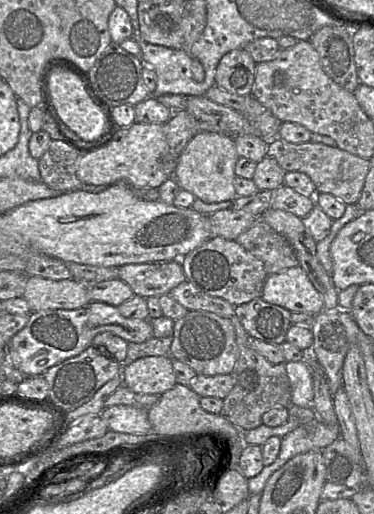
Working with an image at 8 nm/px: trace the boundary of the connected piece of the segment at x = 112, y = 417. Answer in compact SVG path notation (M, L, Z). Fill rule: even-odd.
M115 405L104 408L101 416L111 431L138 435L145 435L152 431L148 410L128 405Z

